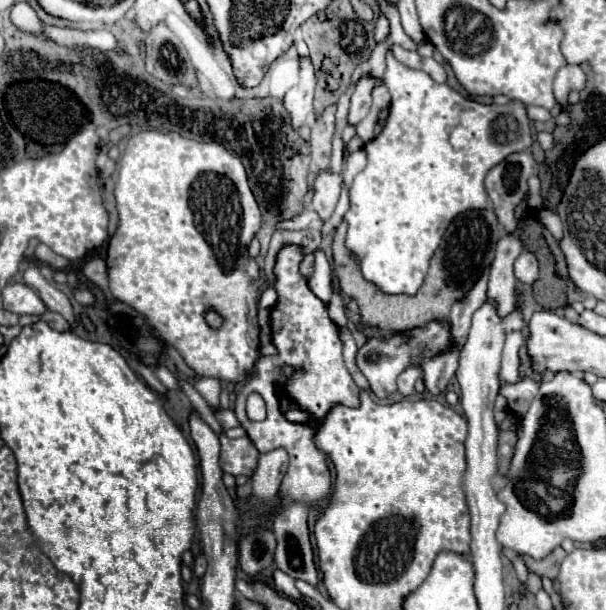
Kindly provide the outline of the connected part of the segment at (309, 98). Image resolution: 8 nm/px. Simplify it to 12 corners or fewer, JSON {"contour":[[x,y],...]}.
{"contour":[[309,58],[299,60],[299,84],[283,104],[291,128],[305,126],[313,112],[315,70]]}

